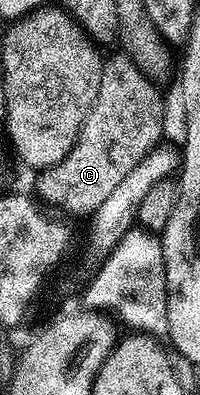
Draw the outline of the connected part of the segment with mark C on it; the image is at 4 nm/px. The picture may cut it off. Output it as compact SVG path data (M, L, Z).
M128 56L107 57L102 66L102 82L98 82L98 98L94 98L94 106L90 106L82 122L76 145L62 162L37 175L40 177L36 180L35 195L45 205L48 203L49 209L61 208L72 216L88 218L96 212L118 182L161 141L164 100L156 88L159 87L148 80Z

